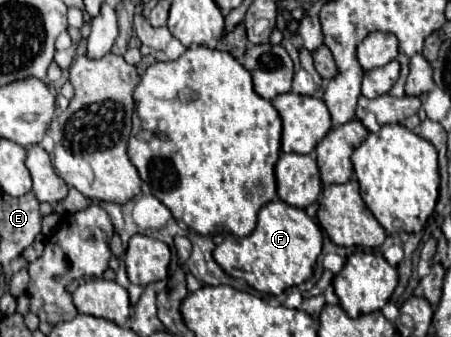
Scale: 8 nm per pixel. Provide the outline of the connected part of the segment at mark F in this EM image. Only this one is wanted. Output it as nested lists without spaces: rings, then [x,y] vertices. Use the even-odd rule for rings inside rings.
[[[273,199],[259,211],[259,223],[249,237],[237,239],[227,235],[221,245],[215,247],[213,259],[235,279],[245,279],[259,293],[281,295],[283,291],[301,285],[313,275],[315,261],[321,253],[321,229],[319,225],[297,207]]]

